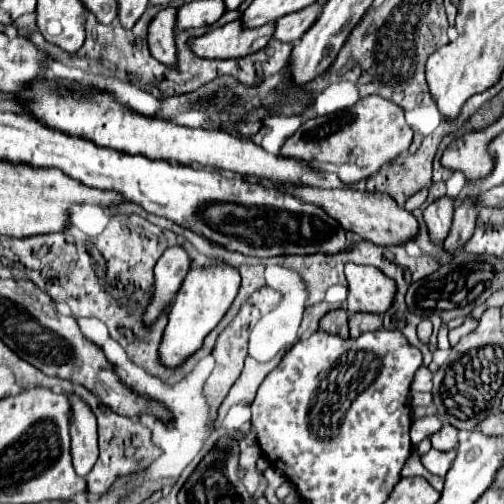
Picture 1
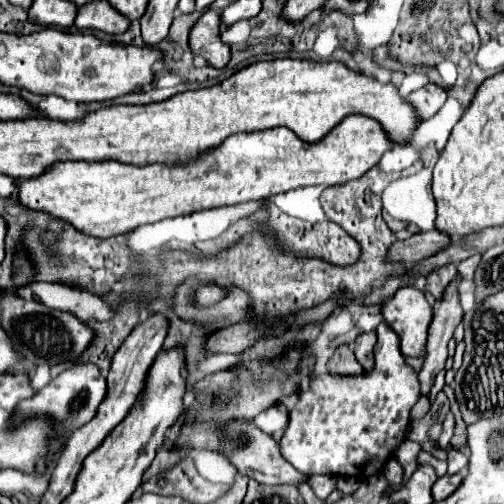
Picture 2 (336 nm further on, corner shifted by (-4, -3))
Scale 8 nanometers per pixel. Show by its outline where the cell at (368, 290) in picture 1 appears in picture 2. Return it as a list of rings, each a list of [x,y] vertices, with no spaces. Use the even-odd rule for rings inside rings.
[[[401,288],[383,304],[385,322],[399,334],[403,356],[425,358],[427,330],[433,310],[425,294],[417,288]]]

